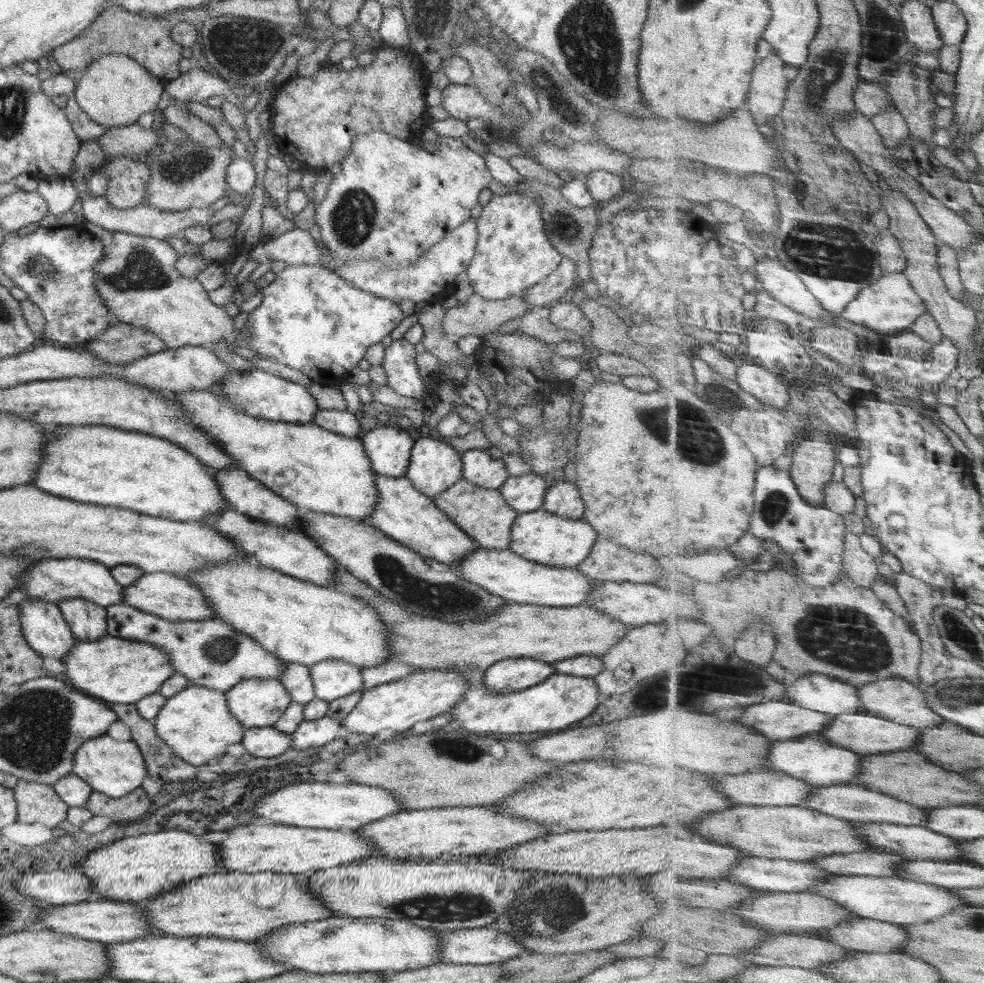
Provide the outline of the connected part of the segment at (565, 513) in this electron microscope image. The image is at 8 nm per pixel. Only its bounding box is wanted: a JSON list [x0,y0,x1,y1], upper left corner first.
[541,478,585,520]

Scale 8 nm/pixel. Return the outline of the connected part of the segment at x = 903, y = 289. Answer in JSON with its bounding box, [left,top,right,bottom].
[843,273,930,337]

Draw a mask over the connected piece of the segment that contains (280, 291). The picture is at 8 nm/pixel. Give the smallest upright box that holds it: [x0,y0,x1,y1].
[244,265,405,387]

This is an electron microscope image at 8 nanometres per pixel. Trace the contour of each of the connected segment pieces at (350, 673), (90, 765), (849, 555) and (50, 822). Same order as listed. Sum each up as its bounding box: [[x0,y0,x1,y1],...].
[[309,660,364,702],[72,734,149,798],[845,532,881,588],[13,780,69,828]]

